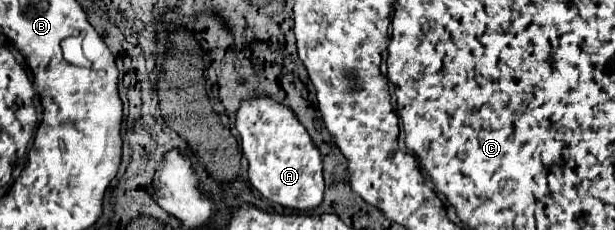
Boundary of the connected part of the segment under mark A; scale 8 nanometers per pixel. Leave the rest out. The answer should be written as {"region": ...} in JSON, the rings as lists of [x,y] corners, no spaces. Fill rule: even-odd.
{"region":[[[267,97],[249,99],[241,103],[235,125],[241,135],[243,155],[249,161],[249,181],[263,197],[297,211],[315,209],[323,201],[321,153],[289,107]]]}

